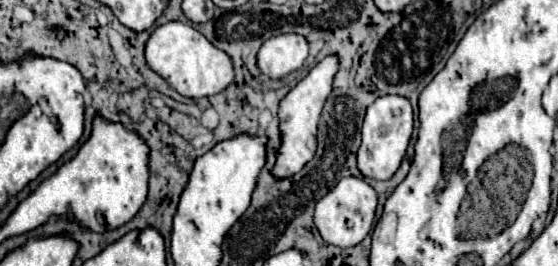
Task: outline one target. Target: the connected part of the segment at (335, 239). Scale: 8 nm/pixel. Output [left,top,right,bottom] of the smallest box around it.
[314,176,379,246]

